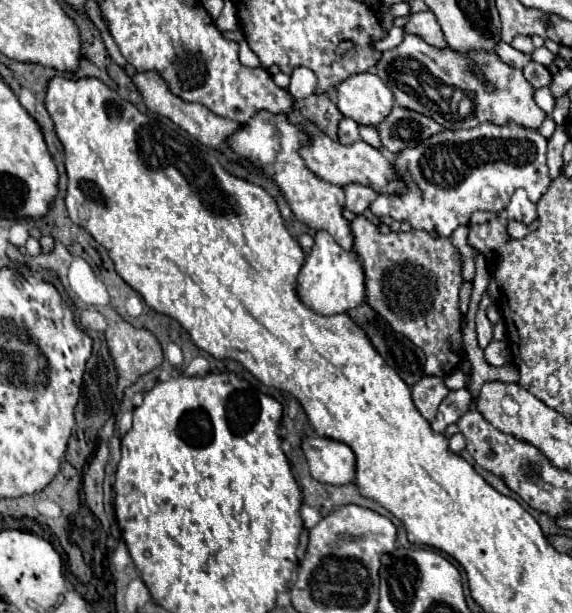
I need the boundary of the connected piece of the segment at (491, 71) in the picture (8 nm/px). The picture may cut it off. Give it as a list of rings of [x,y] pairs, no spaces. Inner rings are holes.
[[[405,34],[403,42],[397,48],[383,52],[381,60],[377,62],[377,76],[389,86],[399,106],[425,114],[447,130],[473,128],[481,122],[493,124],[515,122],[521,124],[523,128],[537,130],[547,116],[535,104],[533,100],[535,90],[523,78],[523,72],[501,62],[495,52],[485,50],[457,52],[451,48],[439,50],[429,46],[423,38],[415,34]],[[487,84],[491,84],[493,90],[487,90]],[[449,86],[473,94],[473,110],[469,114],[459,116],[457,106],[455,108],[451,106]]]

